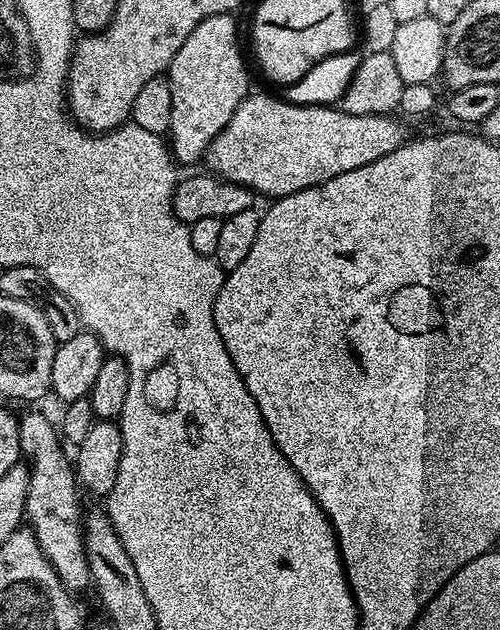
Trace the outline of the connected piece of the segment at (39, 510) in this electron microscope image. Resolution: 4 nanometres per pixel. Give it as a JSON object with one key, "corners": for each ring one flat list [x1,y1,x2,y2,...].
{"corners":[[30,411,20,419,20,445,30,468,30,488,25,518,48,561,56,569,60,581,71,592,91,586,88,557,84,549,84,506,78,500,80,484,71,456,60,438,60,431,38,411]]}

